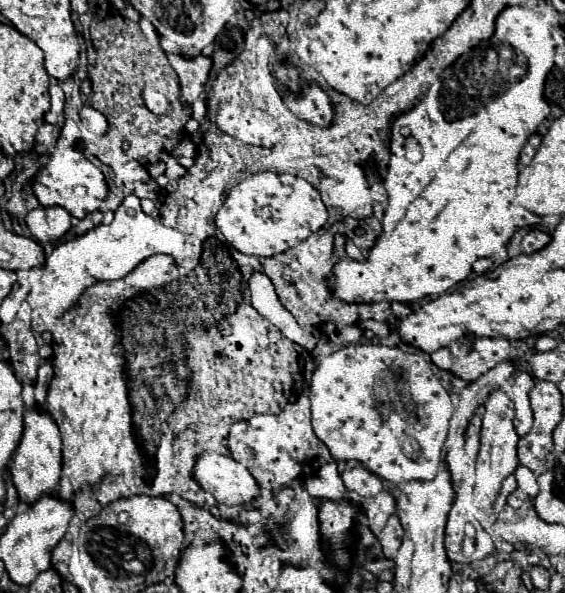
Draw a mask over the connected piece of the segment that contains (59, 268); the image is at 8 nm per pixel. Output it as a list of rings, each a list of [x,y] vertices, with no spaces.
[[[127,195],[113,213],[113,221],[109,225],[101,223],[89,229],[85,235],[57,245],[43,259],[43,265],[35,265],[35,269],[27,271],[17,271],[17,281],[27,287],[25,299],[33,309],[39,307],[51,315],[57,315],[79,295],[83,287],[89,287],[95,281],[121,279],[151,255],[169,255],[173,263],[179,265],[183,259],[183,245],[185,239],[179,229],[167,227],[159,219],[145,215],[139,207],[139,199],[135,199],[135,195]]]

